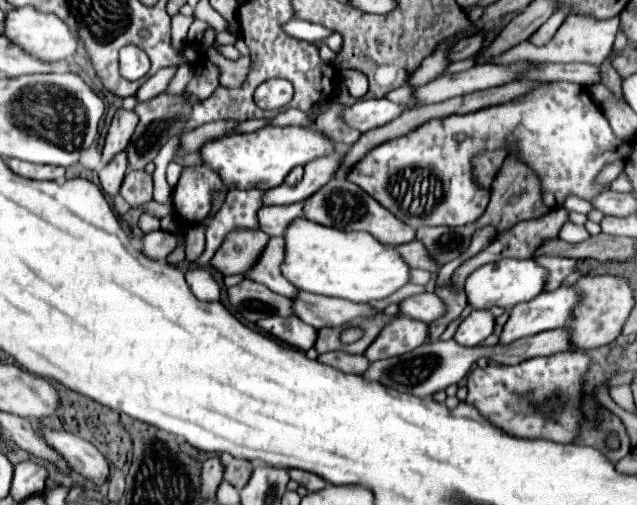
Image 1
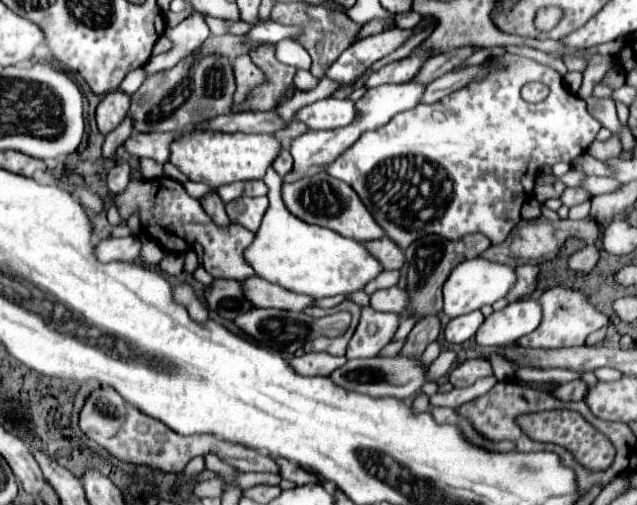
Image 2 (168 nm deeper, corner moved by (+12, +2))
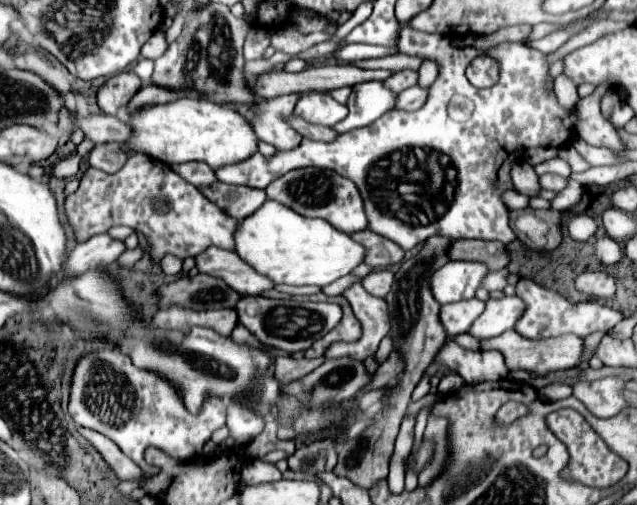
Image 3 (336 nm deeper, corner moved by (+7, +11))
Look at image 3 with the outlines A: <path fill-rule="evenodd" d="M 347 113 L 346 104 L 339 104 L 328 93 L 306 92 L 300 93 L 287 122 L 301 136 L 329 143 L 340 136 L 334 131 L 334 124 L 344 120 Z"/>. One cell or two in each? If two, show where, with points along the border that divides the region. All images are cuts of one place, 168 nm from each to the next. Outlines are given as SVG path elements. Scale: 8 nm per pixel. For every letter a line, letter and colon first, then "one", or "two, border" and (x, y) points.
A: two, border (292, 112), (309, 123), (333, 127)

